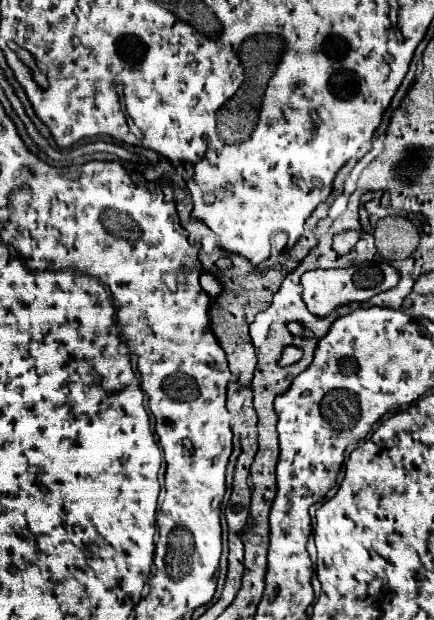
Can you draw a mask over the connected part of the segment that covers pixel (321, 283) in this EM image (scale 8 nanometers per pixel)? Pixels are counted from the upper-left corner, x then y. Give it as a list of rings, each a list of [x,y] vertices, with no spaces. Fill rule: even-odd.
[[[387,262],[359,264],[359,266],[351,266],[351,268],[343,268],[343,270],[311,270],[311,272],[305,272],[301,278],[303,302],[307,304],[307,308],[313,316],[325,318],[335,308],[351,304],[351,302],[367,302],[375,294],[393,288],[397,282],[399,282],[397,270]]]

